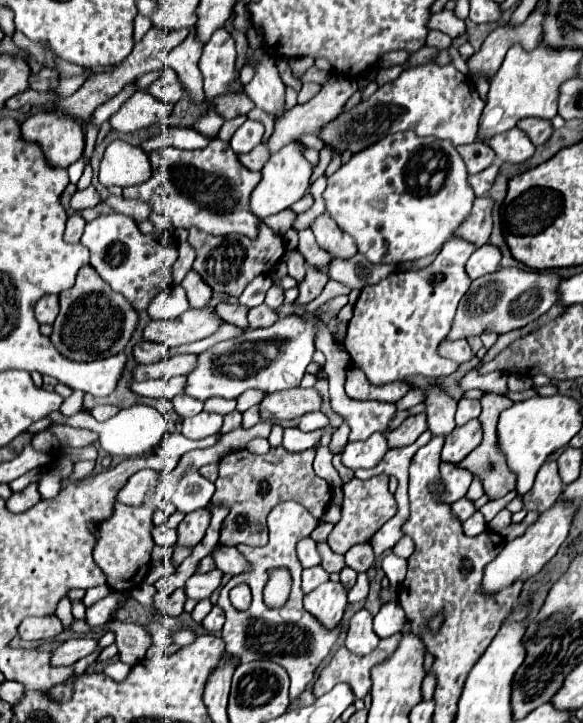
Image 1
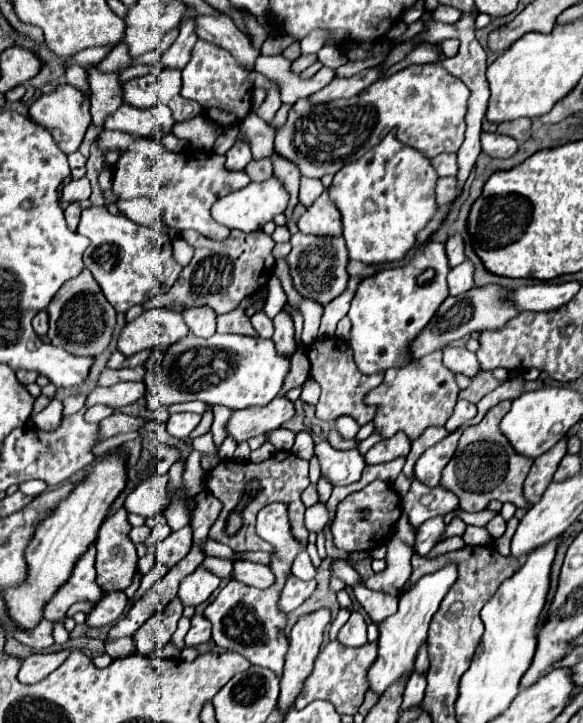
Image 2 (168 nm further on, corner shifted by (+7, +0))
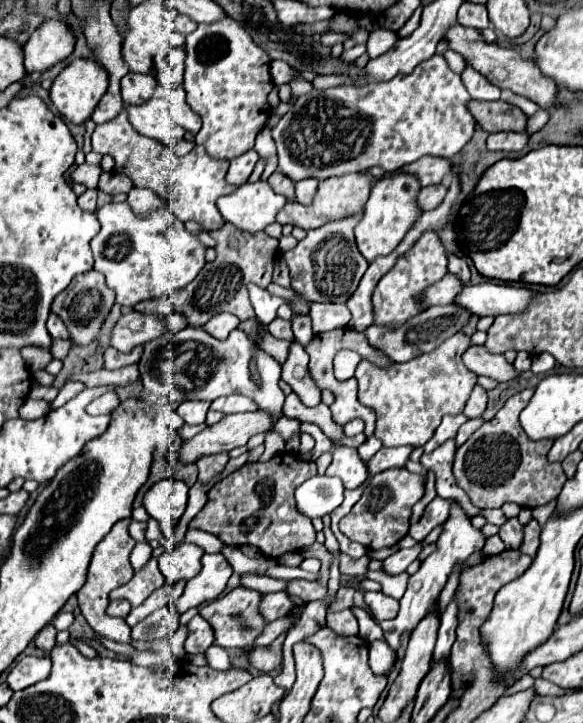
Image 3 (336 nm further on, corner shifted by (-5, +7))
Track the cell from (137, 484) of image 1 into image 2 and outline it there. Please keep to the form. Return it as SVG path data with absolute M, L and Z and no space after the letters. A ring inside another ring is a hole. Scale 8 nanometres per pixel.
M150 476L126 498L124 508L142 518L152 518L168 508L168 476Z

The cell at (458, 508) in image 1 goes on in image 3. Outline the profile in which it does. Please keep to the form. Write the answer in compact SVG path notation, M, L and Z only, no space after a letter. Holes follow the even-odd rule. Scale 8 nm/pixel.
M422 541L420 543L416 543L414 547L410 547L410 549L400 549L400 551L396 551L394 555L390 555L388 559L384 559L384 571L388 571L388 573L392 573L392 575L396 575L396 573L400 573L400 571L406 571L406 567L420 555L420 551L422 551Z

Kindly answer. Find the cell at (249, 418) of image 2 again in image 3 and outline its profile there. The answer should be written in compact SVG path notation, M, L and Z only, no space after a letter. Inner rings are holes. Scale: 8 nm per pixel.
M264 409L246 411L246 413L234 413L226 415L220 423L206 427L196 437L182 443L178 449L178 457L184 463L192 463L202 455L232 451L232 447L246 445L252 435L266 433L270 425L274 423L274 417L270 413L264 413Z

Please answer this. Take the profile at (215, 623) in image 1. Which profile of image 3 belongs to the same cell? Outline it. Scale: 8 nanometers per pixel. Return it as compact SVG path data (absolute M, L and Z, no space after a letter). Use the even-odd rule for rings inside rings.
M196 615L188 623L188 629L190 629L190 633L186 639L186 651L190 655L204 653L214 643L214 629L210 627L210 623L202 615Z

